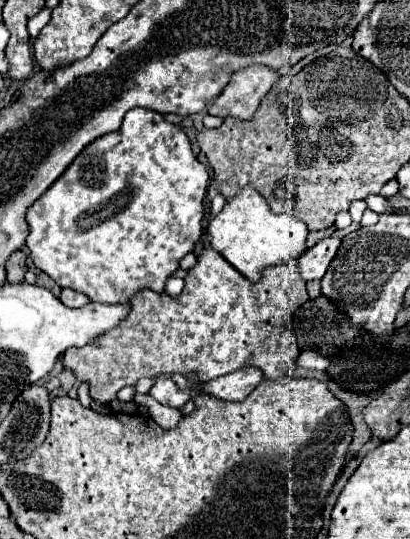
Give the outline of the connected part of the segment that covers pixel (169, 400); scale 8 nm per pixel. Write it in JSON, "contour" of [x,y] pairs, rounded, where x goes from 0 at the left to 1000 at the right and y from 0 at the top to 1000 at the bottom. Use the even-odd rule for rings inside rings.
{"contour":[[[385,696],[366,722],[366,737],[376,737],[395,751],[439,759],[463,740],[463,729],[434,722],[434,714],[420,707],[415,696]]]}

